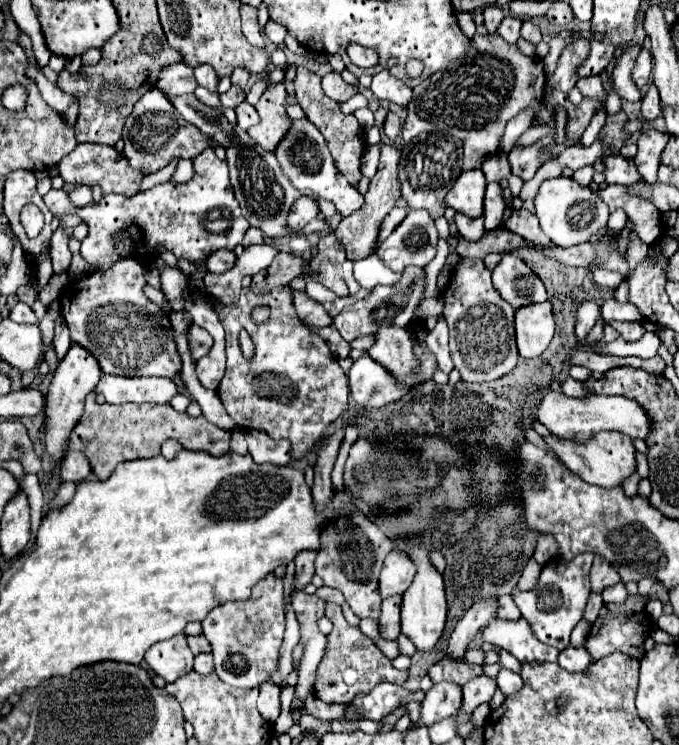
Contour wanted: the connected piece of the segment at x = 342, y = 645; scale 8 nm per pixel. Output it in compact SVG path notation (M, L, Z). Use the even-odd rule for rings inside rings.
M327 604L325 616L333 622L333 632L327 636L327 652L317 668L315 696L327 704L349 704L359 692L369 692L381 682L403 684L407 680L407 670L395 670L391 660L369 640L357 626L351 626L341 612L341 606Z

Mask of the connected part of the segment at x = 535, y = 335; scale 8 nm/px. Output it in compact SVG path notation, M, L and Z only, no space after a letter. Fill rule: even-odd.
M541 302L541 304L519 308L515 312L515 326L517 326L519 354L523 358L541 356L547 350L555 332L551 302Z

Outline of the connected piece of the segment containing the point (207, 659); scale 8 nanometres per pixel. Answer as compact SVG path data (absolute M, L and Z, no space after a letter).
M197 654L195 656L195 670L199 674L207 675L214 671L214 663L212 654Z

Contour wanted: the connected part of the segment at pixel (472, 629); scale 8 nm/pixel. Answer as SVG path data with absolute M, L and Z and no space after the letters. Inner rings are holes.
M485 598L485 600L477 602L471 610L467 610L451 634L447 658L453 658L453 660L463 658L463 654L465 654L469 642L475 638L475 634L481 628L485 628L485 624L489 624L489 620L495 616L497 616L497 600L495 598Z

